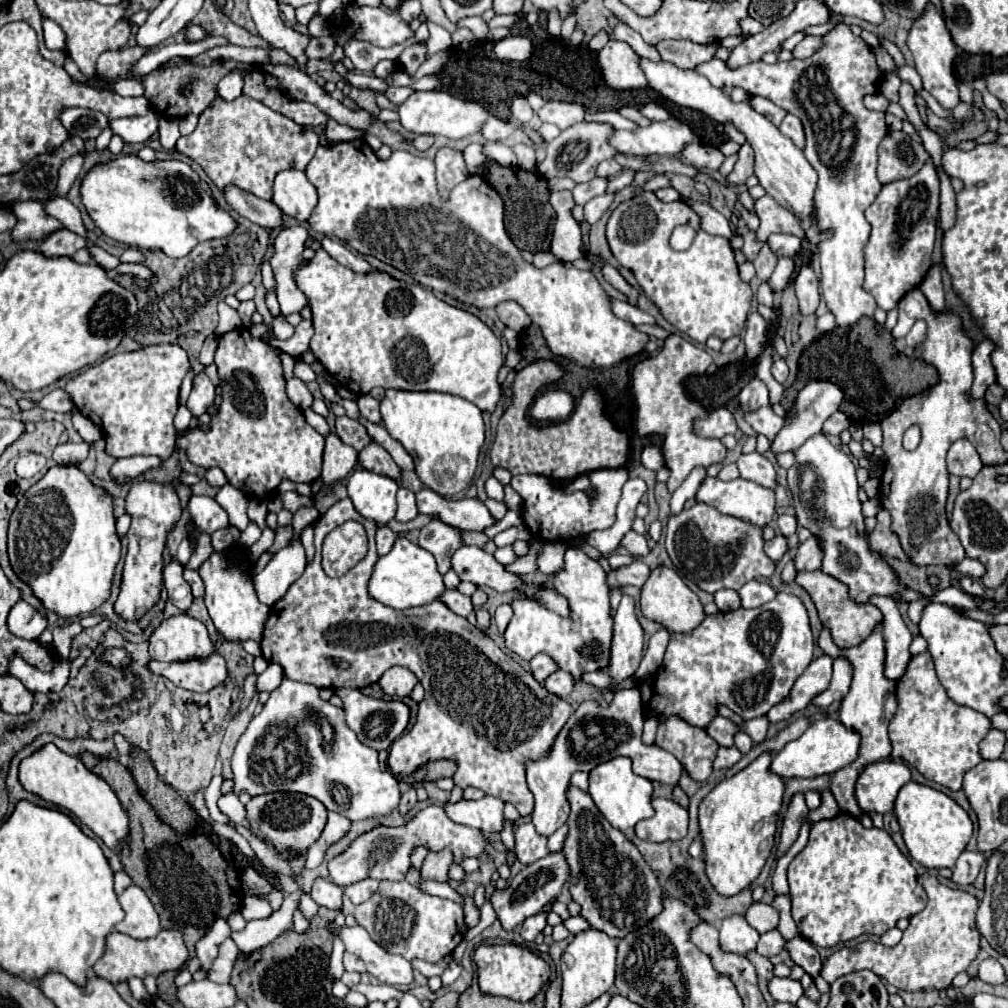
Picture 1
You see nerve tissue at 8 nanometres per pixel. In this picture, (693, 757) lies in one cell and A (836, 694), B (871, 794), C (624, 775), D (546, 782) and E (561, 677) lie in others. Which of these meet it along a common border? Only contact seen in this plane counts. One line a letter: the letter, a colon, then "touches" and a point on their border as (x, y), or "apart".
A: apart
B: apart
C: apart
D: touches (670, 754)
E: apart

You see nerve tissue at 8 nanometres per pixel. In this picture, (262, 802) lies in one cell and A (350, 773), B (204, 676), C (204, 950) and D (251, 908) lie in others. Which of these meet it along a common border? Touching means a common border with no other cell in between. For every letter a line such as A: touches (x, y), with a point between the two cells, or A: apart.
A: touches (295, 792)
B: apart
C: apart
D: apart

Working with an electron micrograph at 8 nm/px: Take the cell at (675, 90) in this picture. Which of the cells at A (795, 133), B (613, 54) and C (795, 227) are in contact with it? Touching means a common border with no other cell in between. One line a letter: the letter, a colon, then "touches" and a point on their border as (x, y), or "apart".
A: touches (789, 138)
B: touches (642, 71)
C: touches (791, 211)

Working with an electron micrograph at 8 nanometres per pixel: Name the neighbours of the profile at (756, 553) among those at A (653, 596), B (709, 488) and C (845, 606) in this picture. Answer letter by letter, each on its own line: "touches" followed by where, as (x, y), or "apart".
A: touches (678, 573)
B: touches (729, 515)
C: apart

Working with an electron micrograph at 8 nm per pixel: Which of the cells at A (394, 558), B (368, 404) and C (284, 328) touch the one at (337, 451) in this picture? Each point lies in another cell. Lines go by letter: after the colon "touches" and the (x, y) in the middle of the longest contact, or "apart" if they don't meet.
A: apart
B: apart
C: apart

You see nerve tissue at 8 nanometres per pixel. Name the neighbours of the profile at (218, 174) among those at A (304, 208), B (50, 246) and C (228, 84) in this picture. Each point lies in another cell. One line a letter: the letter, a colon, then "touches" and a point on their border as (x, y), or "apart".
A: touches (279, 172)
B: apart
C: touches (229, 101)

